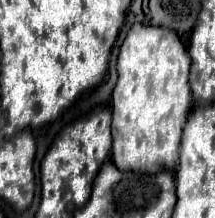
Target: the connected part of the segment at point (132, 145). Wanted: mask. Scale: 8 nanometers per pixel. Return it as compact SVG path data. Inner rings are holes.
M131 26L125 42L119 48L117 58L117 86L111 94L113 110L113 150L111 160L119 170L137 170L155 174L163 168L173 168L179 160L181 130L191 110L191 90L189 90L189 68L191 58L177 34L165 30L165 26Z

